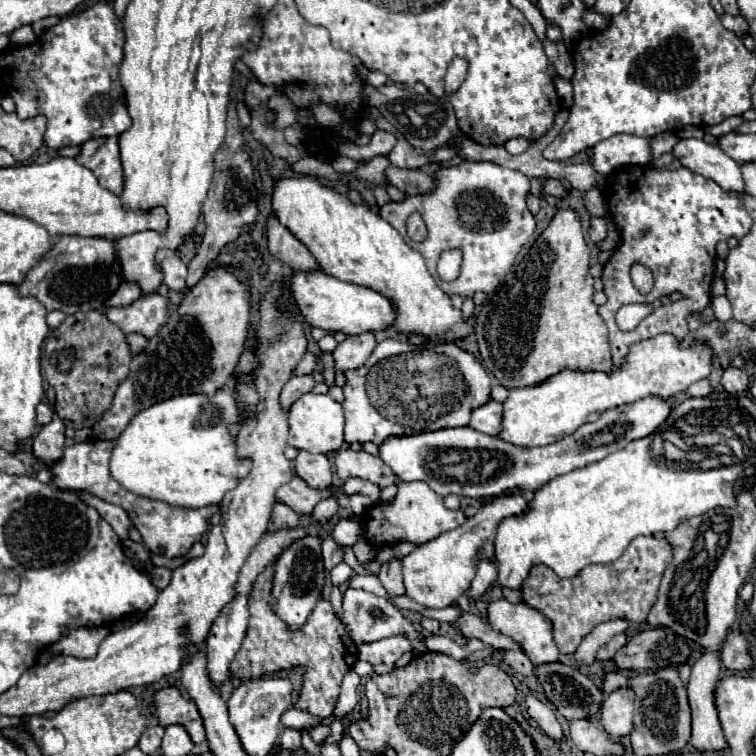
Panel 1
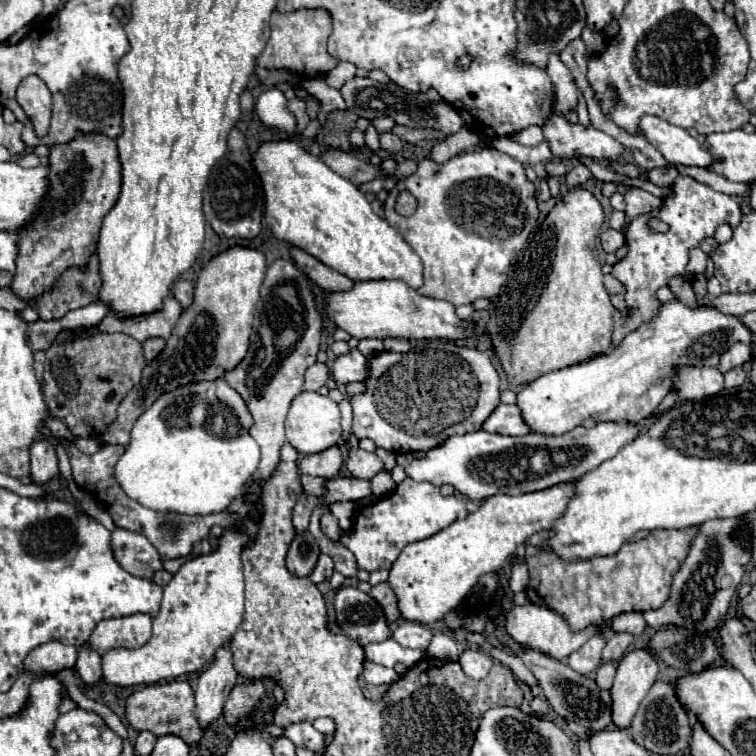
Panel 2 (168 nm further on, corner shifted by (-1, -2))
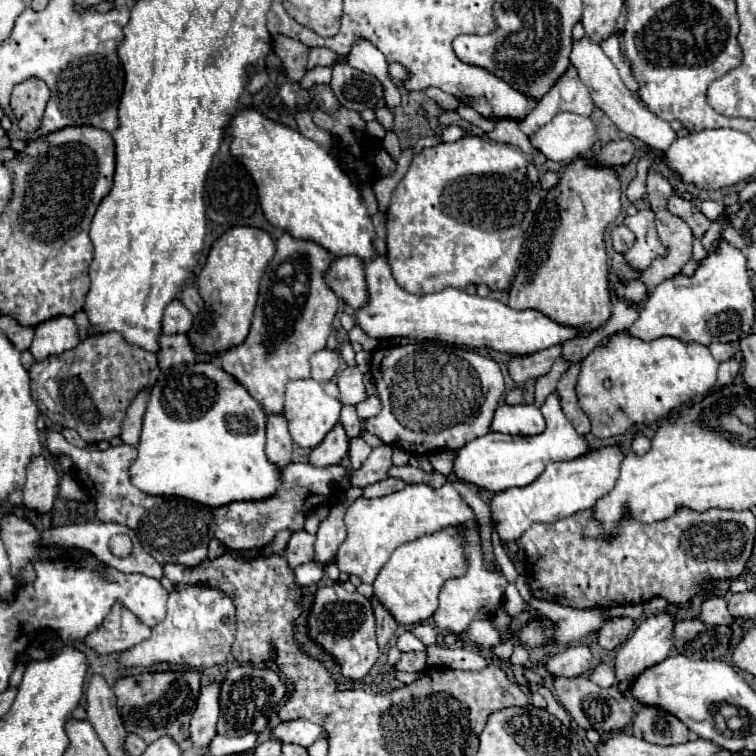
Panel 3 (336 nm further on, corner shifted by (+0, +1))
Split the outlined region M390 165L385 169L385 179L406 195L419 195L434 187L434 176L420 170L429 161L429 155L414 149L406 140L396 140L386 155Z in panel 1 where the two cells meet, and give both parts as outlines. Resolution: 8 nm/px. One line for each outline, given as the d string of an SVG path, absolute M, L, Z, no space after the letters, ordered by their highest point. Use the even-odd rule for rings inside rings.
M396 140L395 146L386 155L390 165L405 169L421 168L429 161L429 155L414 149L406 140Z
M388 165L385 169L385 179L406 195L419 195L434 187L434 176L417 169L405 169Z

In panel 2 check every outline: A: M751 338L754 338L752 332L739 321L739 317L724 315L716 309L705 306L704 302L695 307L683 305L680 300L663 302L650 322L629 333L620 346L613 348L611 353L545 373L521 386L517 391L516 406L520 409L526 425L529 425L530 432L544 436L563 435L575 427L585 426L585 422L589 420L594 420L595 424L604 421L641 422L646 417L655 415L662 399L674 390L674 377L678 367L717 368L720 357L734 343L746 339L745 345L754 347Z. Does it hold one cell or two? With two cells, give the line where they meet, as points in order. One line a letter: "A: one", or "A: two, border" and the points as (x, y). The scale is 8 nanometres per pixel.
A: one

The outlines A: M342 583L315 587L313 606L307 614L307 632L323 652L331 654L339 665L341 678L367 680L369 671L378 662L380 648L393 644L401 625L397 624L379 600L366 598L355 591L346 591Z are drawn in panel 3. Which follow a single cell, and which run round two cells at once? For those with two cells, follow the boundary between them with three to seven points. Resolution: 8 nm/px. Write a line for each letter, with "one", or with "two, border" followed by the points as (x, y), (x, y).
A: two, border (370, 599), (375, 620), (375, 641), (379, 649)

